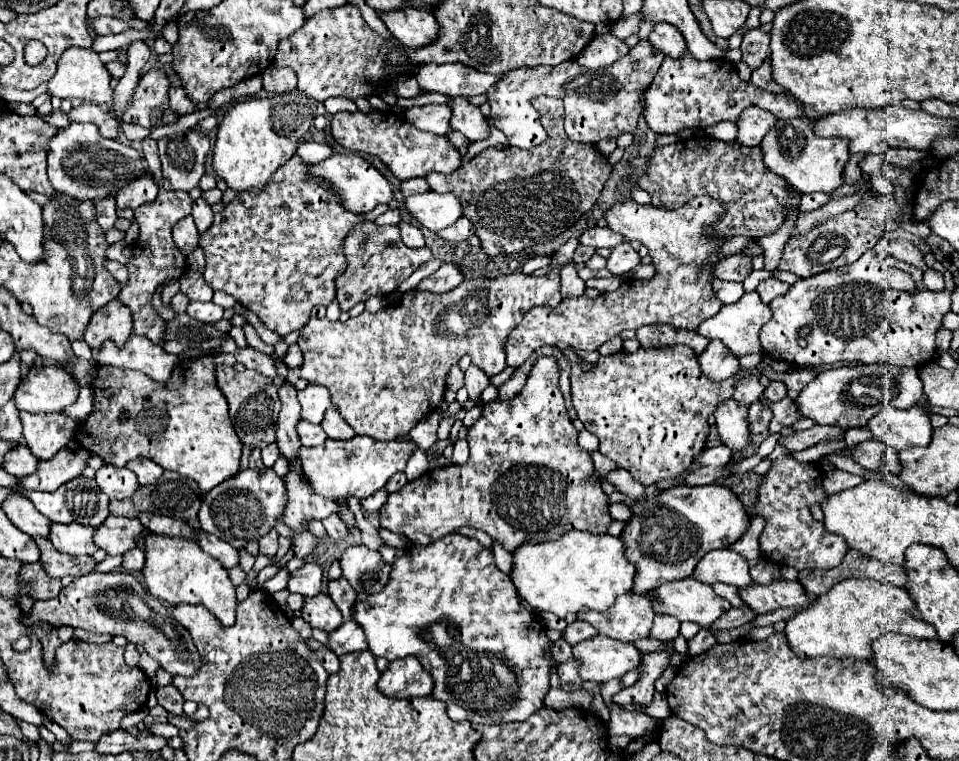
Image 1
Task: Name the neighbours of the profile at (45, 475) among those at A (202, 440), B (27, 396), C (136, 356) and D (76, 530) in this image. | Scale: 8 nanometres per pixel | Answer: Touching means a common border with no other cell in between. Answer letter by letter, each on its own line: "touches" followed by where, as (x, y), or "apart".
A: touches (85, 449)
B: apart
C: apart
D: apart

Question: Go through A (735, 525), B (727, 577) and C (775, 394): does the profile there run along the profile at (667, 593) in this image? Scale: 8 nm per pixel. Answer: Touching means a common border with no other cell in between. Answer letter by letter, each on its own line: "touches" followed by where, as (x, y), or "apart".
A: touches (672, 581)
B: touches (700, 581)
C: apart

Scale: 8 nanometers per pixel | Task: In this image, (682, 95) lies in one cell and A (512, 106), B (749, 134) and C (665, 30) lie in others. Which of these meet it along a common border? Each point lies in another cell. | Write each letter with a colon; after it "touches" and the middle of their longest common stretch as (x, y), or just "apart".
A: touches (649, 85)
B: touches (757, 107)
C: touches (676, 58)

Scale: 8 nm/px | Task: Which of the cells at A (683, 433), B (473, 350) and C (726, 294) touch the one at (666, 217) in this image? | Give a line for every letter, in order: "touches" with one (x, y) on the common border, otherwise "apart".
A: touches (568, 348)
B: touches (521, 321)
C: touches (714, 291)

